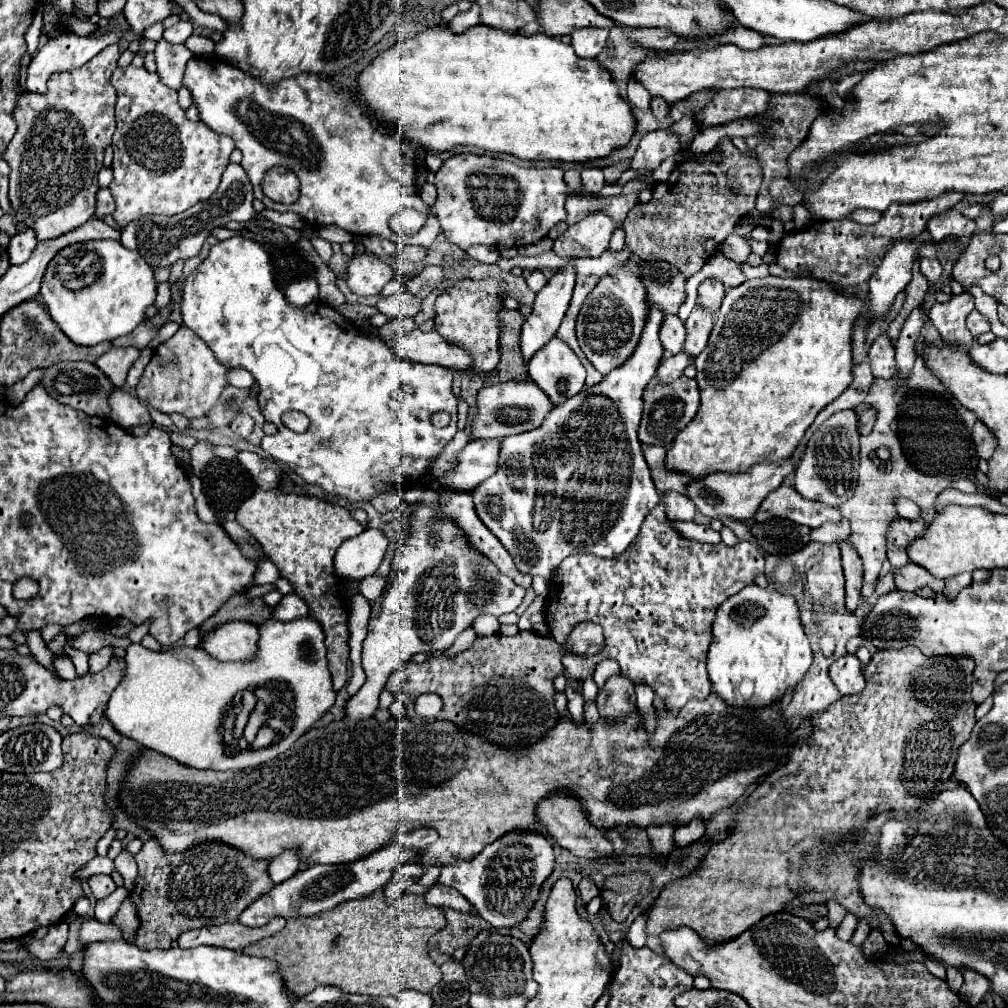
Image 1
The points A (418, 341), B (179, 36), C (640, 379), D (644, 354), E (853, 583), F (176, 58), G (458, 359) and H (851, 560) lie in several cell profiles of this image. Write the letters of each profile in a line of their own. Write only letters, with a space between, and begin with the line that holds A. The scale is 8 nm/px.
A G
B
C D
E H
F

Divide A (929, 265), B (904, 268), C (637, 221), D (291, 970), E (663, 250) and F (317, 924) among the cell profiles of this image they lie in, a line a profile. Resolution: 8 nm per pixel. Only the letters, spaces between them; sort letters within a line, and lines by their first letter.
A
B
C E
D F

